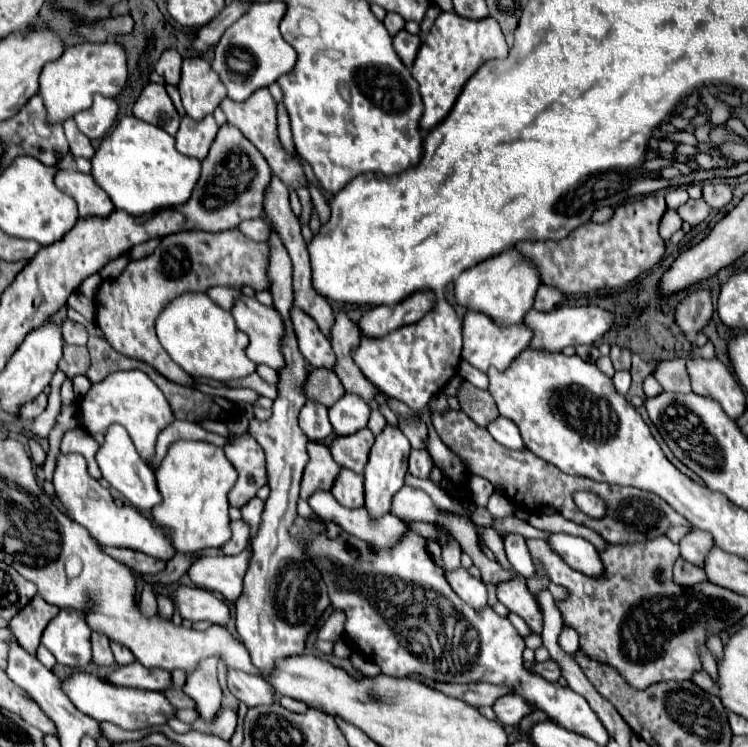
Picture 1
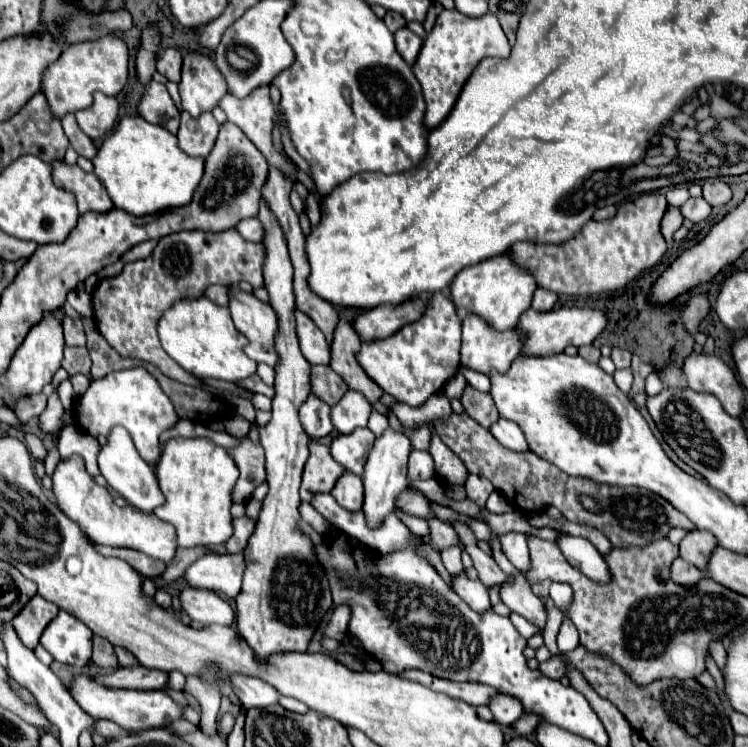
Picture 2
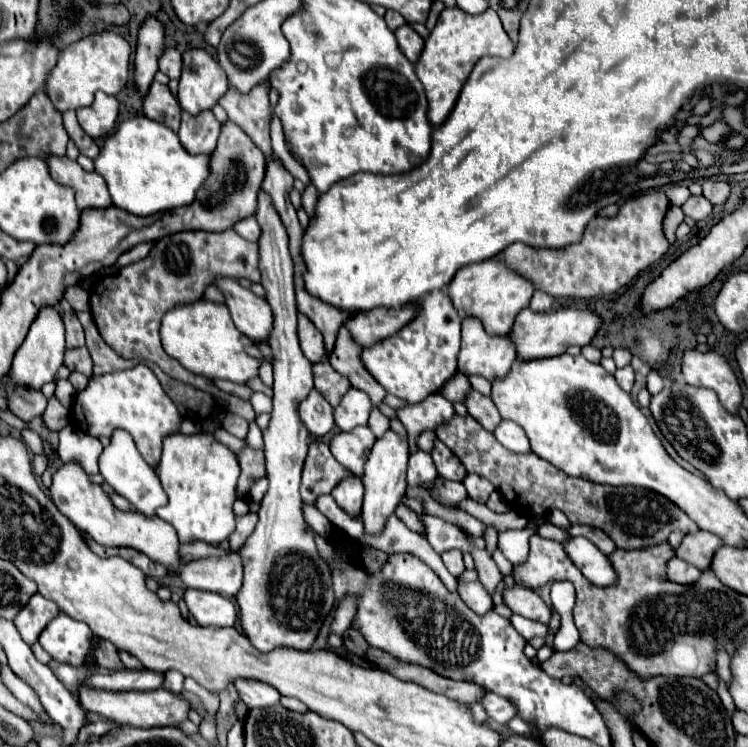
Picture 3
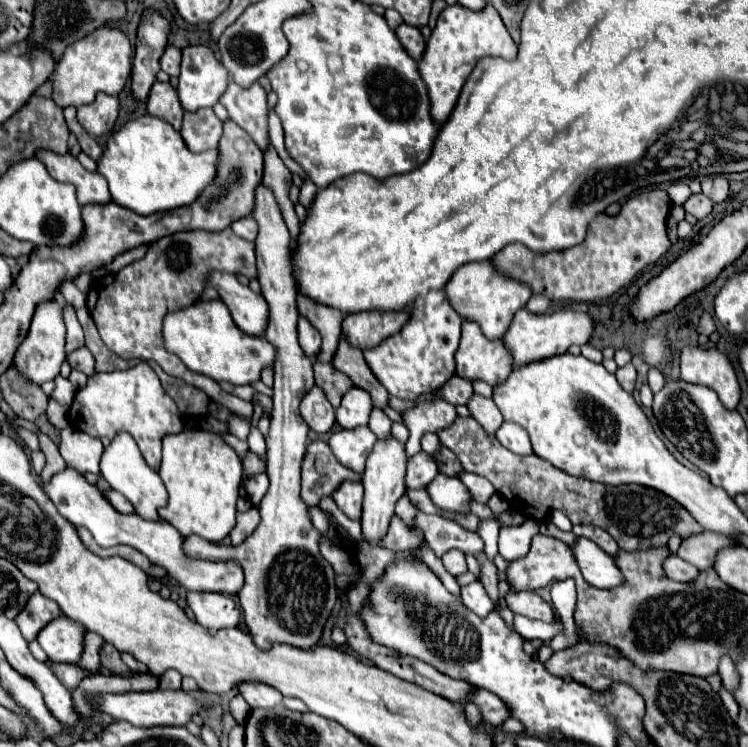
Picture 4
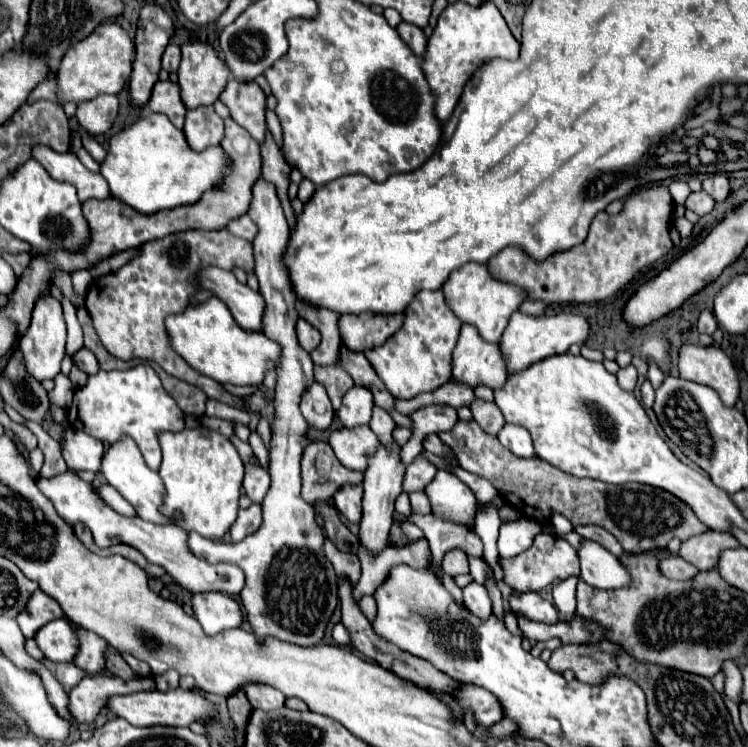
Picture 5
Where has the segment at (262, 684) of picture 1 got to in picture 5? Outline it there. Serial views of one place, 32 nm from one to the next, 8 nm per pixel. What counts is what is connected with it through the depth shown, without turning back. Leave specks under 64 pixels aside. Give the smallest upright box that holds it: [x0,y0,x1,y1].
[244,684,286,712]

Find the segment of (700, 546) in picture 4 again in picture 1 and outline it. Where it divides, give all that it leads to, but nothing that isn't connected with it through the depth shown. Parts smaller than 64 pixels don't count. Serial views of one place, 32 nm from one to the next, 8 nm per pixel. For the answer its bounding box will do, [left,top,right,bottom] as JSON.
[680,530,714,568]

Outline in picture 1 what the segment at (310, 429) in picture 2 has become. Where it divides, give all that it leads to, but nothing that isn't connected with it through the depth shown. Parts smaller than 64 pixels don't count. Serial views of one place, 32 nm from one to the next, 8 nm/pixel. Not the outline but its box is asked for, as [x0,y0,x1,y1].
[300,400,332,442]

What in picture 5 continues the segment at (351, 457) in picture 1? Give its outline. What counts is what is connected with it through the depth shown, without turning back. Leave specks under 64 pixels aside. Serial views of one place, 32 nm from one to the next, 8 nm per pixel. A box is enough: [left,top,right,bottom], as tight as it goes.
[330,426,380,472]

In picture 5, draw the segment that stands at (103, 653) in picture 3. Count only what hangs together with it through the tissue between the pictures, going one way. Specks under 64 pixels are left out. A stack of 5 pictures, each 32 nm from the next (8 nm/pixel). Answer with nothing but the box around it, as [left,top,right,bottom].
[106,648,138,680]

